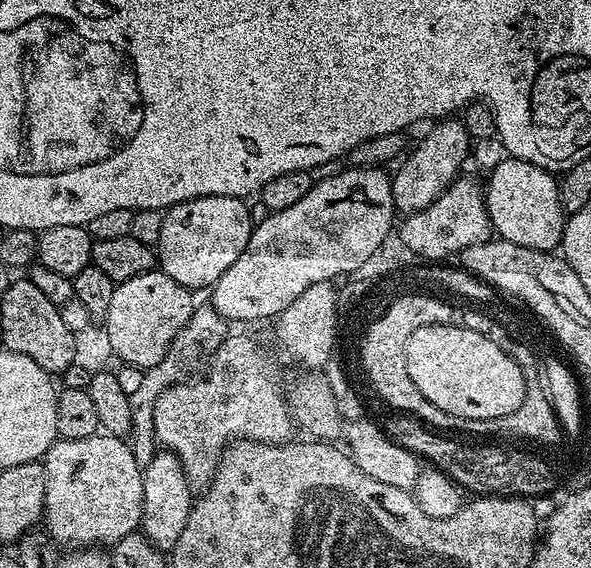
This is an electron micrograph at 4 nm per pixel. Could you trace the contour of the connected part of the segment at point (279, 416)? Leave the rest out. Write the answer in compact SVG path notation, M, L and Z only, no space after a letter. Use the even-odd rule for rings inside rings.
M245 333L229 335L209 357L208 367L209 370L205 369L197 377L202 376L198 381L181 380L163 391L154 409L156 444L181 460L189 487L194 491L209 488L227 439L269 442L288 432L288 421L275 388L269 354L257 346L255 338Z

